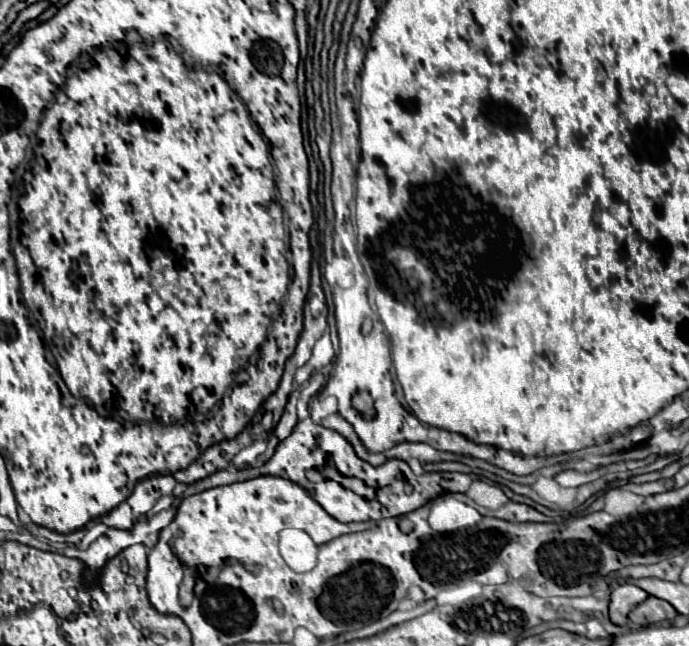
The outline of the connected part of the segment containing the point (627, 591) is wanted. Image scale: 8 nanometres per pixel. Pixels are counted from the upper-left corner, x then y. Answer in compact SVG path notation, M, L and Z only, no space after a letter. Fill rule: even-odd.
M624 583L616 587L610 595L610 621L616 625L622 625L628 613L646 599L648 599L648 593L632 583Z

